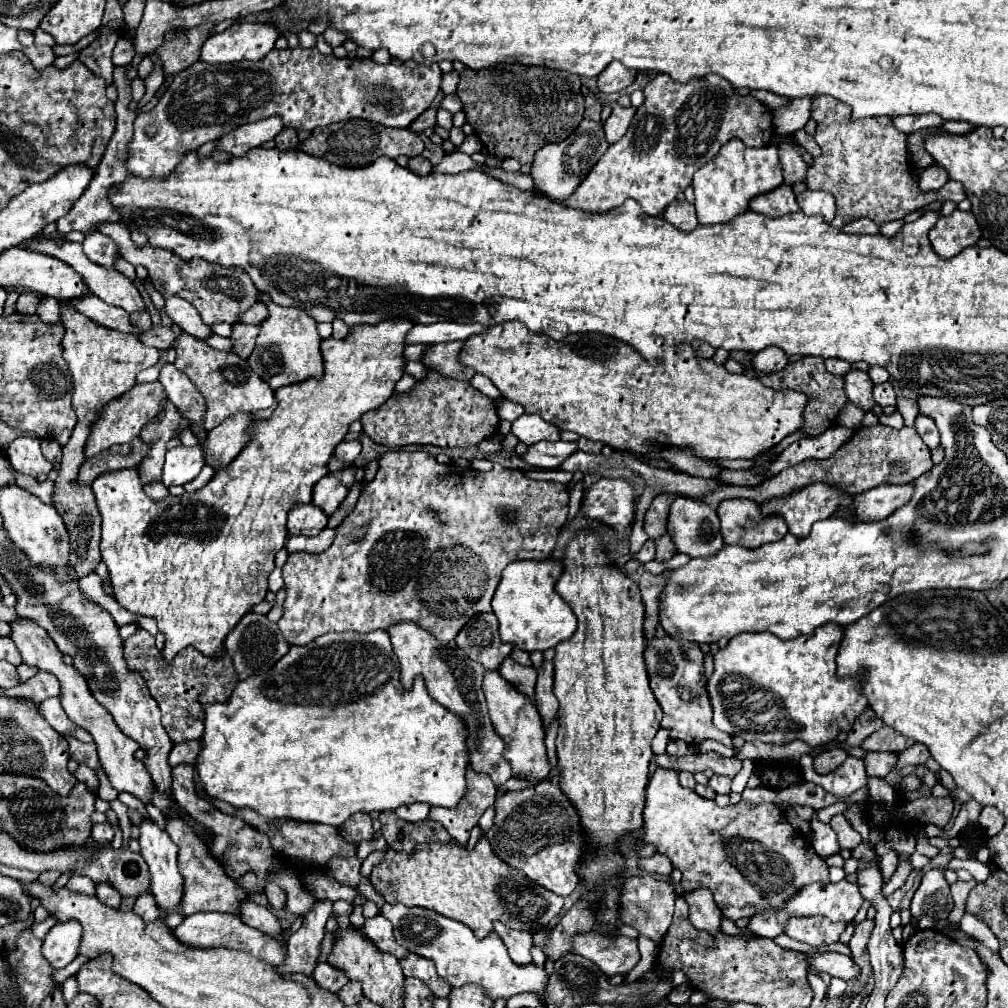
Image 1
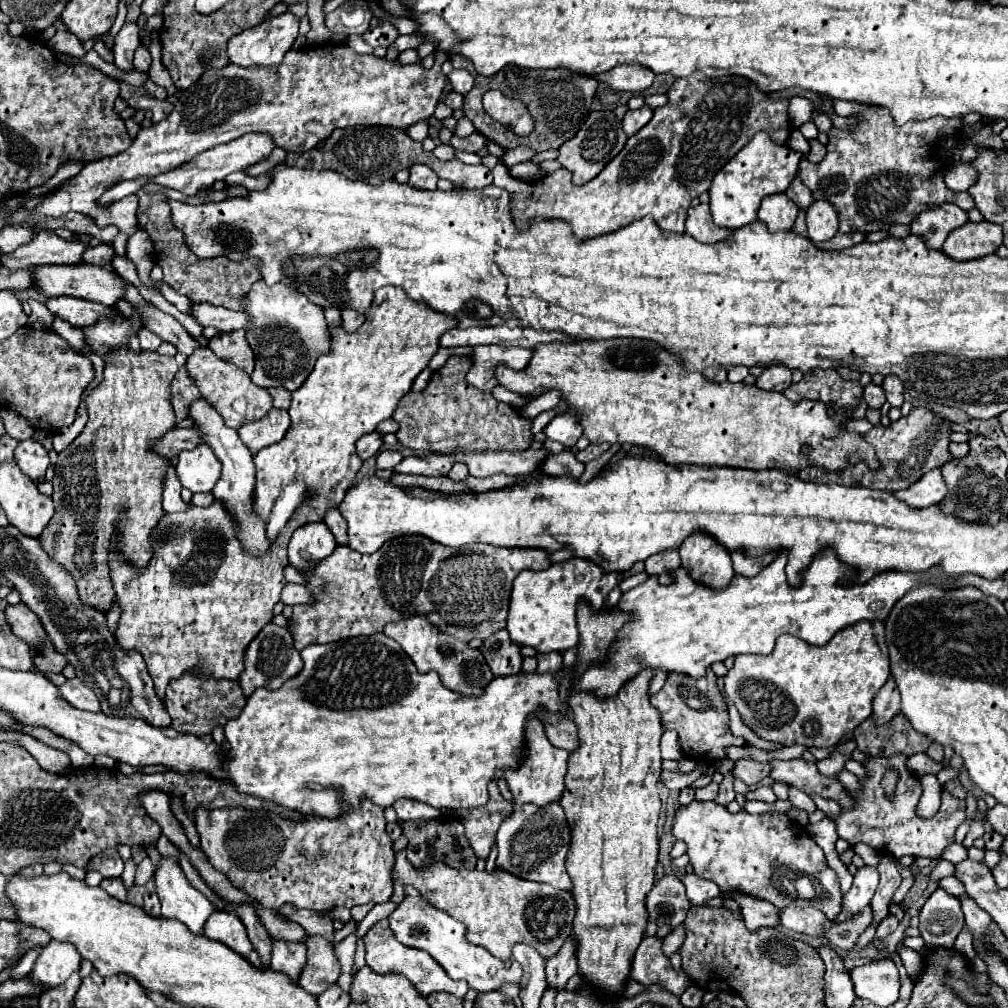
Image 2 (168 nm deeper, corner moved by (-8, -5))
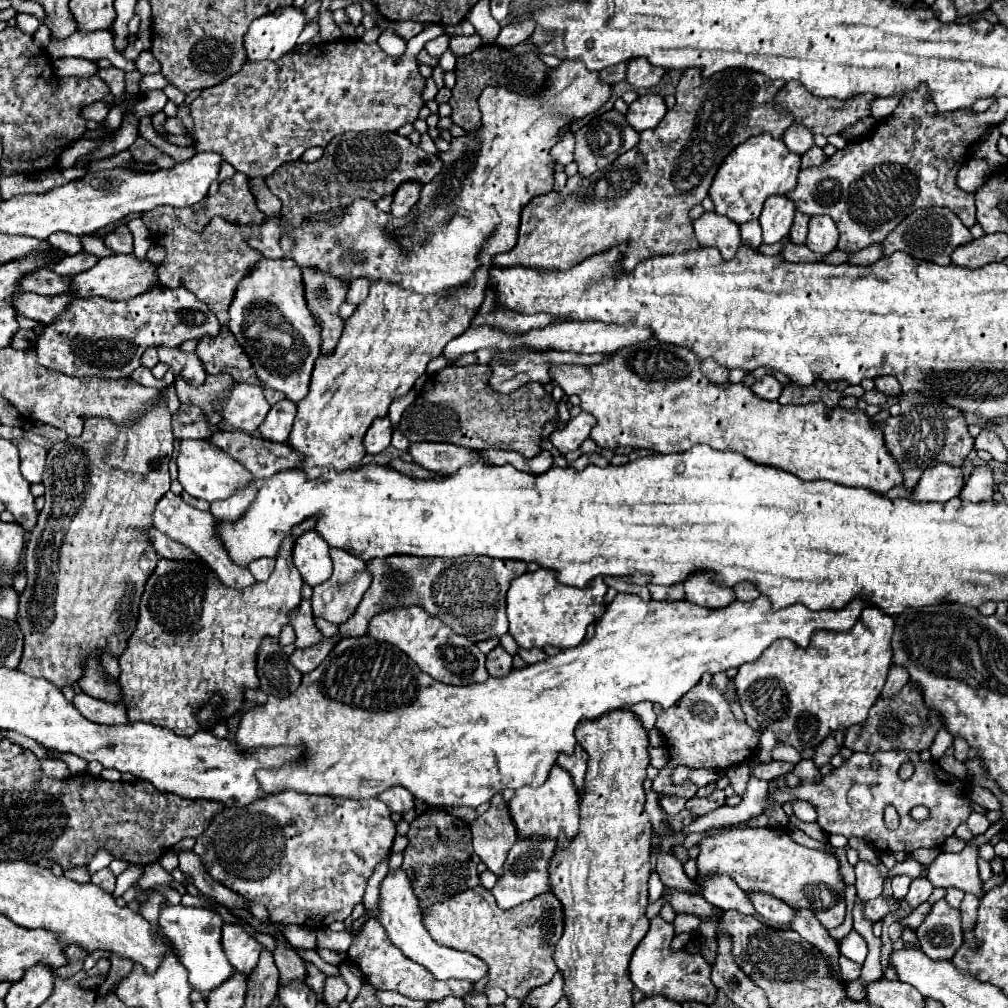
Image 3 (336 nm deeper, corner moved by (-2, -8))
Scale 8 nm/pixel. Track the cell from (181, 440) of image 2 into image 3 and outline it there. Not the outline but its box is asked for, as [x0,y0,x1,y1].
[206,430,300,480]

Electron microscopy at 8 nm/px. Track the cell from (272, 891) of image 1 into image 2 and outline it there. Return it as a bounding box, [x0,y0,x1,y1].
[280,905,334,945]

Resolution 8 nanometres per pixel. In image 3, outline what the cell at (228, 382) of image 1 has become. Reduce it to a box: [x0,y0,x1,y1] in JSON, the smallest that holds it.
[212,382,270,432]

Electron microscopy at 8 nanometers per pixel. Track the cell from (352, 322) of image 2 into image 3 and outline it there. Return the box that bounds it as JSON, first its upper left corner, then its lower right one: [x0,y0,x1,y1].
[346,278,368,304]

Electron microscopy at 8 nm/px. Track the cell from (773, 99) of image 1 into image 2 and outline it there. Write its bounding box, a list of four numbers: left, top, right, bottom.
[790,97,812,127]

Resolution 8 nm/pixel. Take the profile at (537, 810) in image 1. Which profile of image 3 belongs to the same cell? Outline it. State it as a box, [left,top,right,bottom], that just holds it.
[492,836,556,910]

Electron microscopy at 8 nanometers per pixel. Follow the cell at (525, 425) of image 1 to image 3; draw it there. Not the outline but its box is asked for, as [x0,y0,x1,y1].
[548,412,596,454]

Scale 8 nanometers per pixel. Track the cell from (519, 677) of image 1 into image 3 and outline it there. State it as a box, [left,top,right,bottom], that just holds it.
[556,744,586,794]

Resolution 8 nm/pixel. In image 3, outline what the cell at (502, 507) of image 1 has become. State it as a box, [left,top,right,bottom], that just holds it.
[290,556,528,672]

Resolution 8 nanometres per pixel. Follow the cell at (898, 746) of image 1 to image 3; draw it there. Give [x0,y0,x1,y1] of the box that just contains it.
[844,682,940,752]

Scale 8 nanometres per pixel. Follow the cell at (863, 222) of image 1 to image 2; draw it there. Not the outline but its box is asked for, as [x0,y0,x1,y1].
[814,233,866,251]

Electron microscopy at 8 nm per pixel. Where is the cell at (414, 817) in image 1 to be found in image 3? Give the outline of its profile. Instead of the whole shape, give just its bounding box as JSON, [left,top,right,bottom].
[378,786,416,814]

